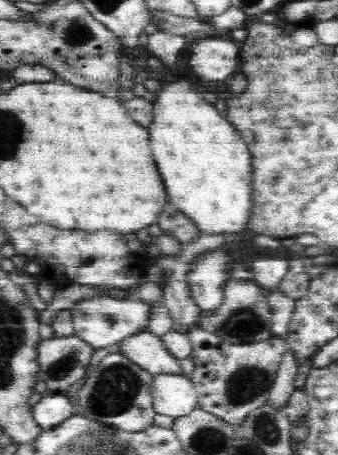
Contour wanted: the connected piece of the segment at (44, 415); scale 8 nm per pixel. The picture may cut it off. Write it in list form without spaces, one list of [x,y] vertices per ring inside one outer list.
[[[51,392],[43,394],[41,399],[32,406],[35,422],[43,429],[50,429],[73,414],[73,404],[67,395]]]

